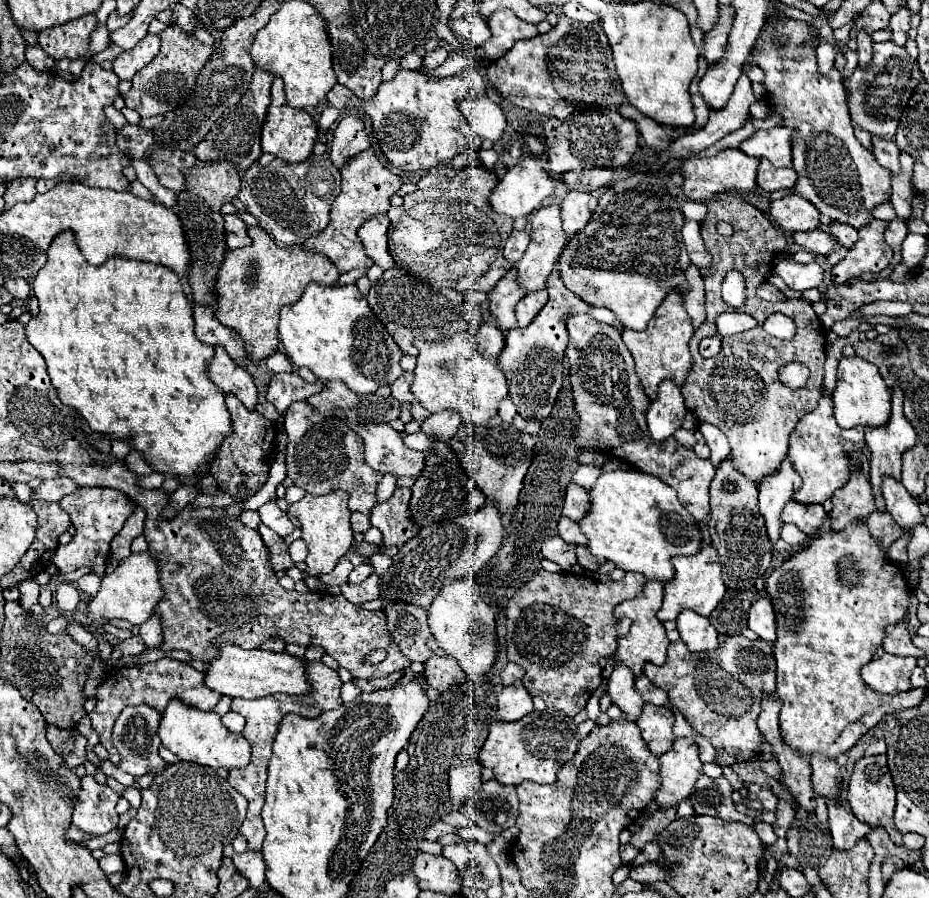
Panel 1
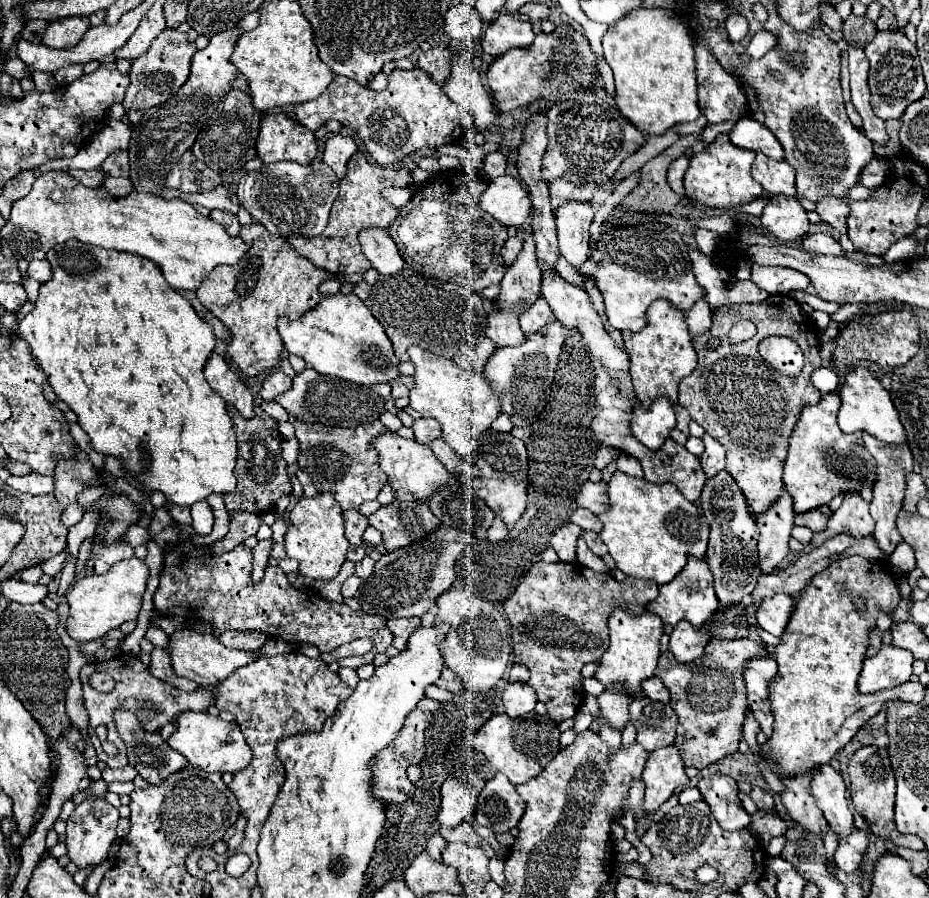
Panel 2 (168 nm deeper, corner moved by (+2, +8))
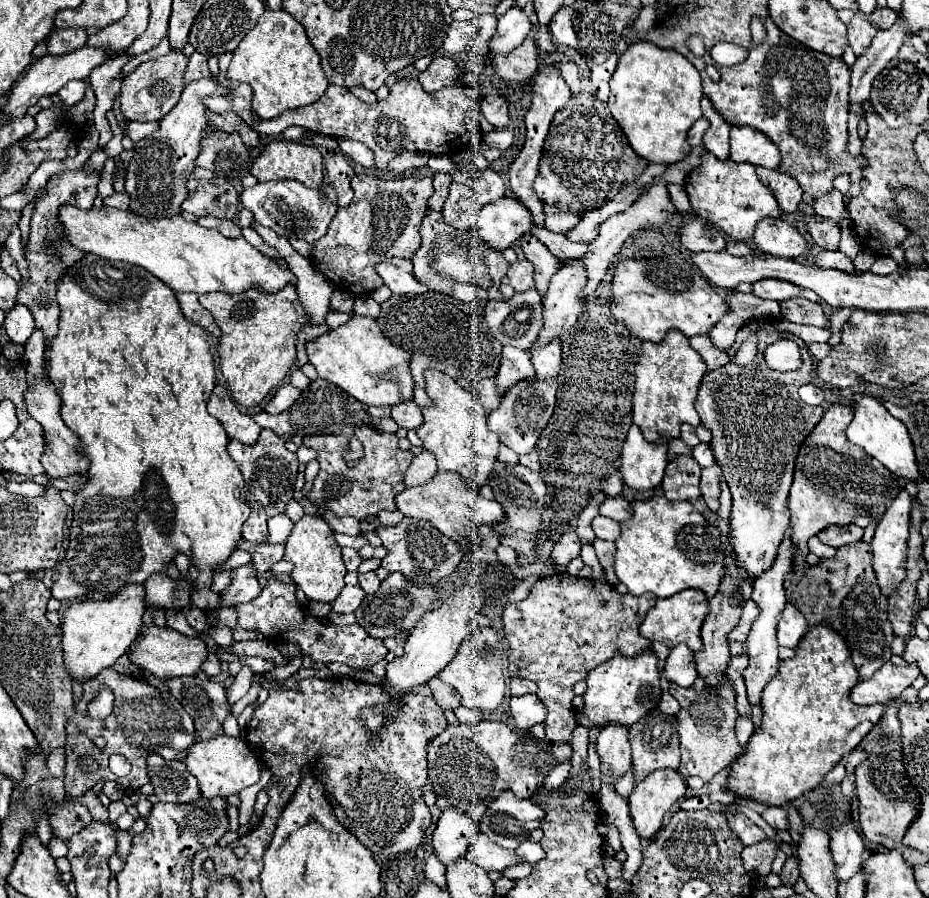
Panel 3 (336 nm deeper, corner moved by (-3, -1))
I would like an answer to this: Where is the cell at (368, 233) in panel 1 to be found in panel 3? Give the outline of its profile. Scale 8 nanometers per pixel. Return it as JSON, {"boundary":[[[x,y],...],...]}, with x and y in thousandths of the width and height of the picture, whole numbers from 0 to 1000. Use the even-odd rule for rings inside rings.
{"boundary":[[[424,287],[418,292],[407,294],[405,303],[411,307],[413,316],[426,327],[426,330],[450,330],[456,327],[461,321],[446,310],[443,292]]]}

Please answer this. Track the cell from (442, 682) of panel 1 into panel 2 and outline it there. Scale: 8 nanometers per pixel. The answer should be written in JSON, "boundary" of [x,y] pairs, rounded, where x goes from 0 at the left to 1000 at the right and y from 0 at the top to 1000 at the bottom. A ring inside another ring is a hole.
{"boundary":[[[477,743],[475,754],[470,756],[470,761],[468,761],[468,763],[470,763],[470,765],[475,765],[475,767],[485,769],[488,774],[492,774],[492,772],[498,767],[498,763],[496,763],[496,754],[494,754],[492,749],[488,749],[483,743]]]}

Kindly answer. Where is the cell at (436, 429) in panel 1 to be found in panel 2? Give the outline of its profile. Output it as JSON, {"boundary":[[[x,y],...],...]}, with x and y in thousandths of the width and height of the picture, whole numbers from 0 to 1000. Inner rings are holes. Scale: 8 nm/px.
{"boundary":[[[466,464],[449,467],[445,473],[445,480],[447,480],[447,489],[451,493],[462,493],[464,489],[475,487],[475,476],[473,476],[470,467],[466,467]]]}

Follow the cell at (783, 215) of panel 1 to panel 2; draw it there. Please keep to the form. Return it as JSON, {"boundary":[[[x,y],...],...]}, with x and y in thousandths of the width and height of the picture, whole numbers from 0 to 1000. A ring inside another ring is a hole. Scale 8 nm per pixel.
{"boundary":[[[832,217],[819,237],[819,251],[843,268],[856,268],[871,257],[871,242],[858,219]]]}

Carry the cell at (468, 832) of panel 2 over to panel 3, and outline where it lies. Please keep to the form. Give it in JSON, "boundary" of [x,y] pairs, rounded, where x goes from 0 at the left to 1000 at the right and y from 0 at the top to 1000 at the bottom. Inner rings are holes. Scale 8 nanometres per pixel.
{"boundary":[[[515,927],[506,940],[506,947],[502,951],[504,958],[508,958],[510,962],[515,962],[517,967],[521,967],[523,971],[527,969],[545,969],[558,960],[562,960],[553,947],[543,947],[540,942],[532,940],[521,927]]]}

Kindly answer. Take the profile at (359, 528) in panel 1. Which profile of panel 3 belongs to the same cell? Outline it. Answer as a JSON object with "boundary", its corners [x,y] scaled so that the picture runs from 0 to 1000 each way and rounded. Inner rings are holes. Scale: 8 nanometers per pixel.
{"boundary":[[[368,610],[368,624],[370,624],[370,630],[375,637],[383,637],[390,621],[385,619],[385,615],[381,610]]]}

